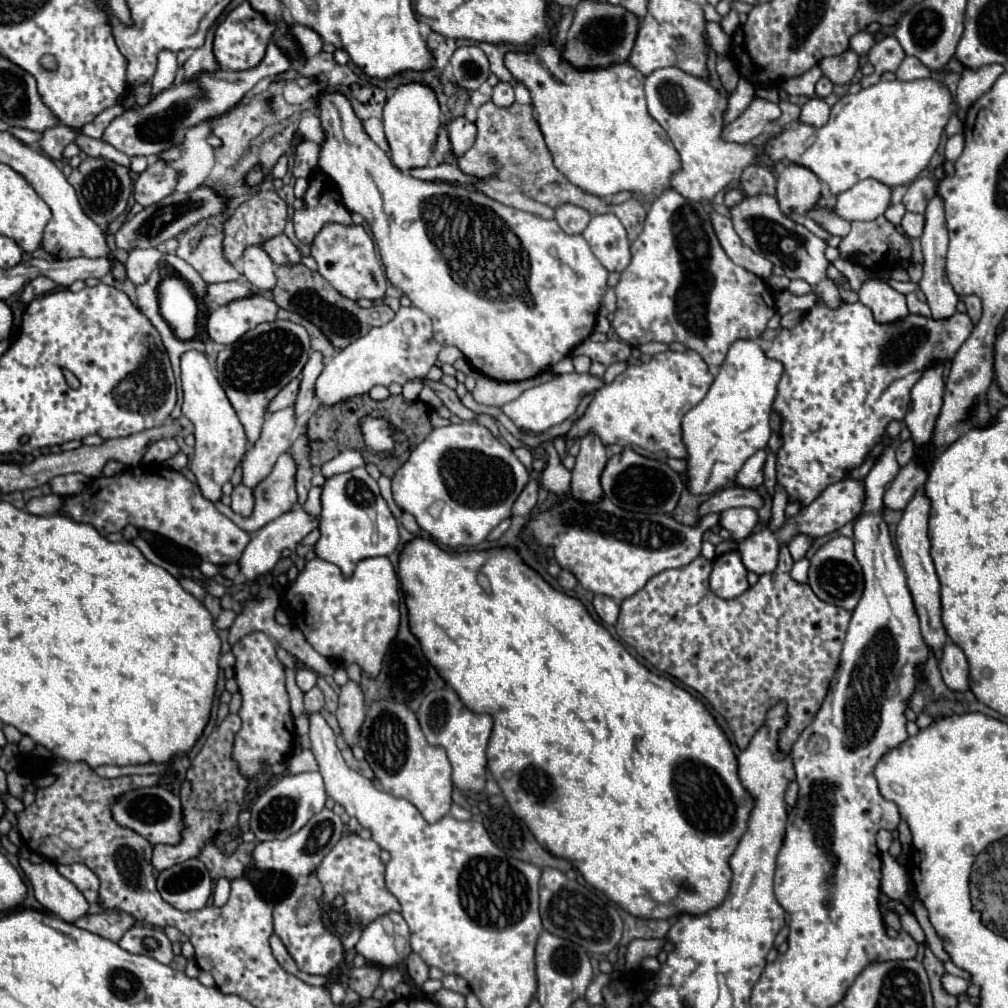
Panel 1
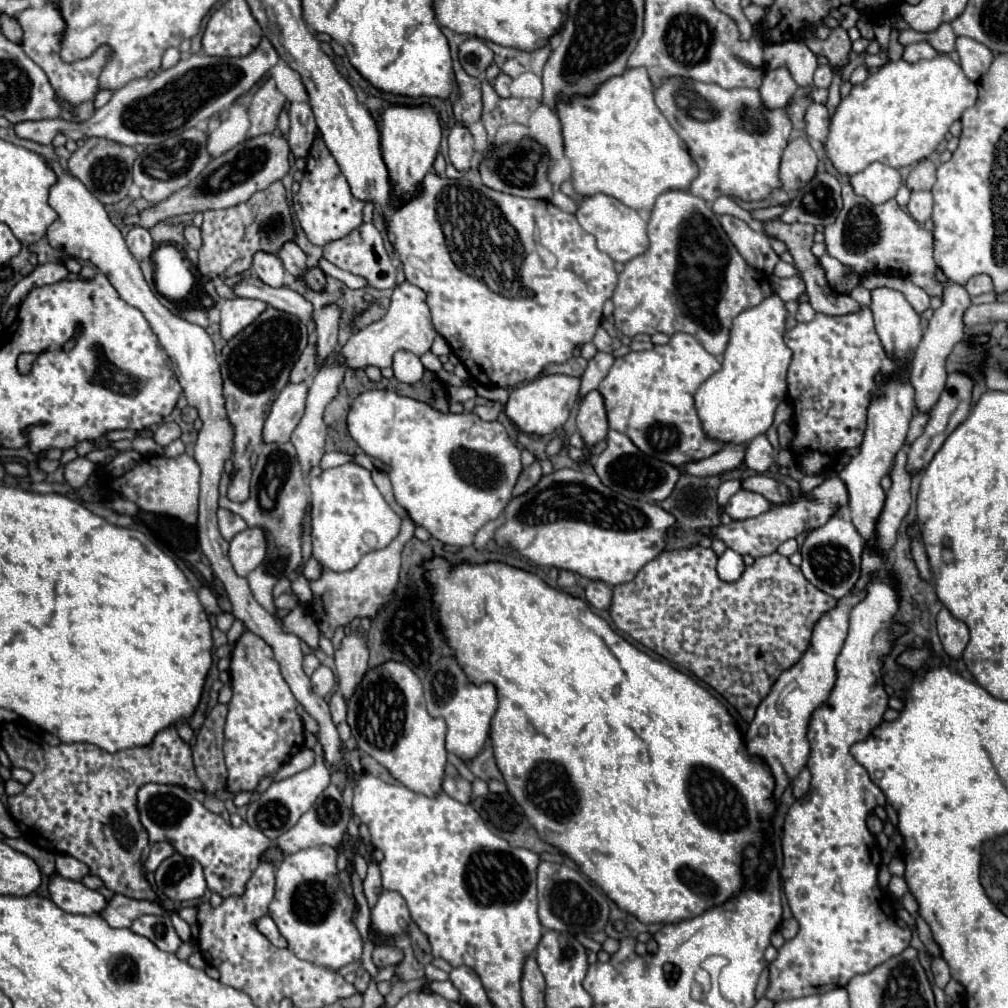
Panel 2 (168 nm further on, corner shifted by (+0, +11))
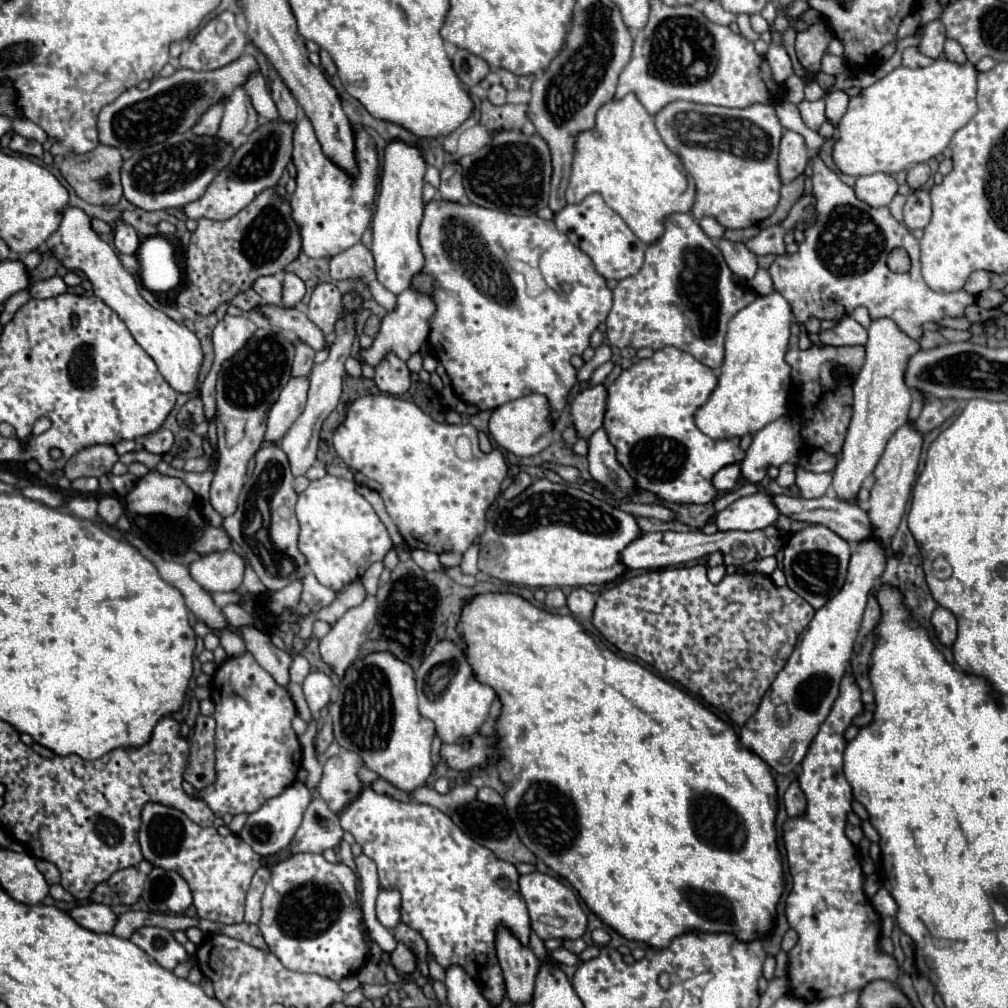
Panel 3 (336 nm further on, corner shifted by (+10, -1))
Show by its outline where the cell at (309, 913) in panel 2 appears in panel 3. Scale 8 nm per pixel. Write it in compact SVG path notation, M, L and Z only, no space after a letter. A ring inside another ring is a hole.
M295 854L295 856L283 860L283 862L279 862L277 866L271 868L271 880L269 880L267 888L265 888L261 904L263 904L263 916L259 920L259 930L261 930L263 938L265 938L271 954L275 954L285 968L295 970L295 972L313 972L313 974L319 974L319 976L325 976L325 978L331 978L331 980L339 982L345 976L353 976L363 966L365 952L367 952L367 946L363 942L363 934L359 930L359 920L363 918L363 914L361 914L361 908L357 908L357 904L355 904L355 874L345 864L341 864L341 862L331 864L321 854Z

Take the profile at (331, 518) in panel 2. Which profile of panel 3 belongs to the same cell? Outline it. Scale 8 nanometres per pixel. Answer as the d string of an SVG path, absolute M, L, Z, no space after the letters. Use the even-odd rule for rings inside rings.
M327 474L299 494L295 512L301 524L299 550L307 558L315 578L335 592L359 580L371 564L381 562L389 548L393 548L387 528L371 504L355 490L355 482Z

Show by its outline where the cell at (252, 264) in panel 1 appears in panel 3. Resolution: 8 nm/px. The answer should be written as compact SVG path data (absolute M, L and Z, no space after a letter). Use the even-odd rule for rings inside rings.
M261 276L253 282L253 290L261 296L263 304L281 304L281 280L277 276Z

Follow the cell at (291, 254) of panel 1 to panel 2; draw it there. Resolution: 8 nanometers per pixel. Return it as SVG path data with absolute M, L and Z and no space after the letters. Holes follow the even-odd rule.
M287 242L287 244L281 248L279 258L281 258L285 270L287 270L289 274L293 274L295 278L299 278L299 276L307 270L305 252L303 252L295 242Z

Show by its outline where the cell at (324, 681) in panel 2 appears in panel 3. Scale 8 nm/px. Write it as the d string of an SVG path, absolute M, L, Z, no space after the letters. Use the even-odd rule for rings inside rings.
M311 672L305 678L303 694L305 694L305 700L313 714L317 714L321 708L327 706L327 702L331 700L331 690L333 690L333 682L323 672Z

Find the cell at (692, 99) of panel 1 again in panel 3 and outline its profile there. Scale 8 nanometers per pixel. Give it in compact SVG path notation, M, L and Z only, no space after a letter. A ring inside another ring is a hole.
M675 100L655 116L655 126L695 180L693 218L715 216L725 228L747 228L769 218L779 202L777 152L783 128L773 104L725 108Z

